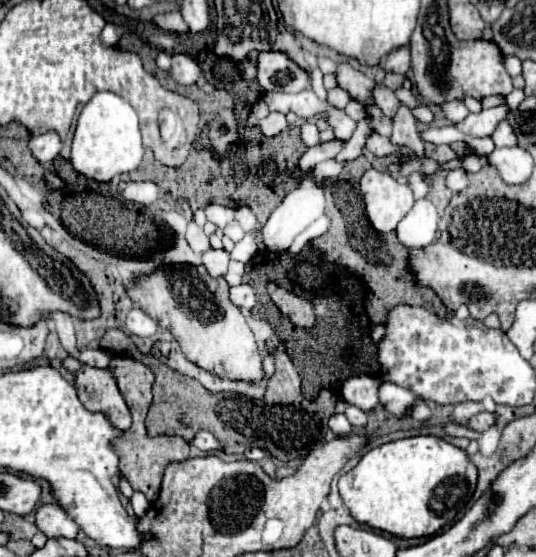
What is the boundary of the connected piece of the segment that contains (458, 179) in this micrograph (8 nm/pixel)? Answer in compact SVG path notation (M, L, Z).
M456 168L456 170L452 170L448 176L446 176L446 186L454 192L458 192L458 190L462 190L462 188L466 188L468 186L468 172L464 170L464 168Z

